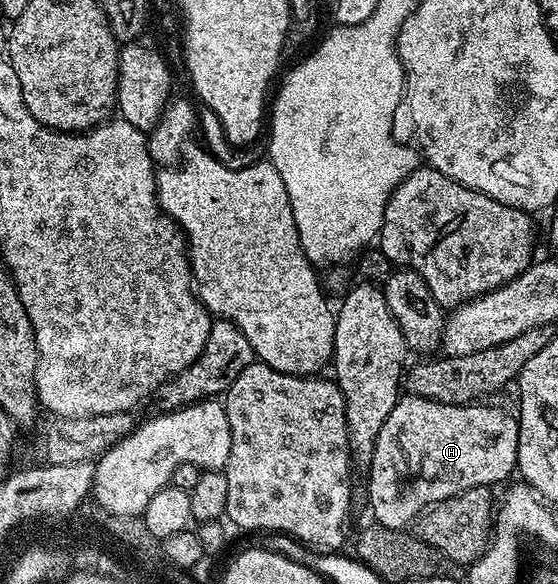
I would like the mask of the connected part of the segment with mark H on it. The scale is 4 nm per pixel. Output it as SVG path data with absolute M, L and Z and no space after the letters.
M408 393L398 398L395 409L391 409L387 421L383 421L383 429L379 429L373 456L367 464L369 507L373 510L372 518L376 522L385 527L408 528L422 511L433 504L447 497L455 497L467 489L489 487L493 483L504 484L504 479L517 471L517 415L501 407L481 406L485 405L440 403Z

